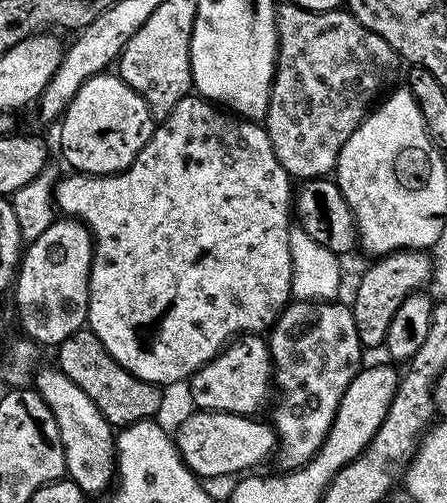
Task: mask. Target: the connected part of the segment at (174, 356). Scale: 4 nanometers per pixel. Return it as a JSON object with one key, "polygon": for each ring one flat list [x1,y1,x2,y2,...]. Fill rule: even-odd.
{"polygon":[[190,93,186,95,183,101,179,101,179,105,175,105,175,109,171,109,171,113,166,119,160,120,160,122,154,126,153,136,149,138,147,145,143,145,139,157,135,157,135,161,127,170,121,171,117,175,82,175,80,173,69,173,69,176,66,174,57,182,55,192,56,210,60,212,62,216,76,217,79,219,89,228,93,237,93,263,90,266,88,330,93,331,95,337,99,337,103,349,107,349,107,353,111,353,111,357,115,357,115,361,119,361,119,365,123,365,123,369,127,369,135,377,139,377,143,381,156,383,158,385,181,382,181,384,184,384,199,368,203,365,207,365,224,347,229,346,234,337,240,337,246,333,268,332,273,324,276,323,277,318,281,316,282,311,285,310,293,293,291,289,291,245,289,244,289,233,291,230,291,200,294,198,294,195,295,187,291,182,291,177,287,173,287,169,283,169,283,165,279,165,279,157,275,157,275,149,271,149,271,137,265,132,265,128,260,122,240,118,236,114,230,113,228,110,210,103,209,100,198,97,196,94]]}

